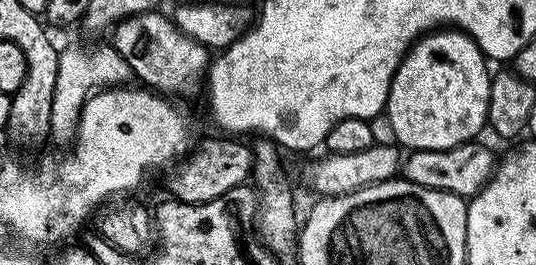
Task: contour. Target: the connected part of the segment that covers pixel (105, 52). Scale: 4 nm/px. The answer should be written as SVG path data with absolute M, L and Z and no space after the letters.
M112 45L93 47L84 51L81 47L69 47L57 56L55 93L51 106L51 139L57 143L72 144L77 133L77 122L81 119L81 107L87 96L107 87L116 87L130 82L131 72L127 61Z

